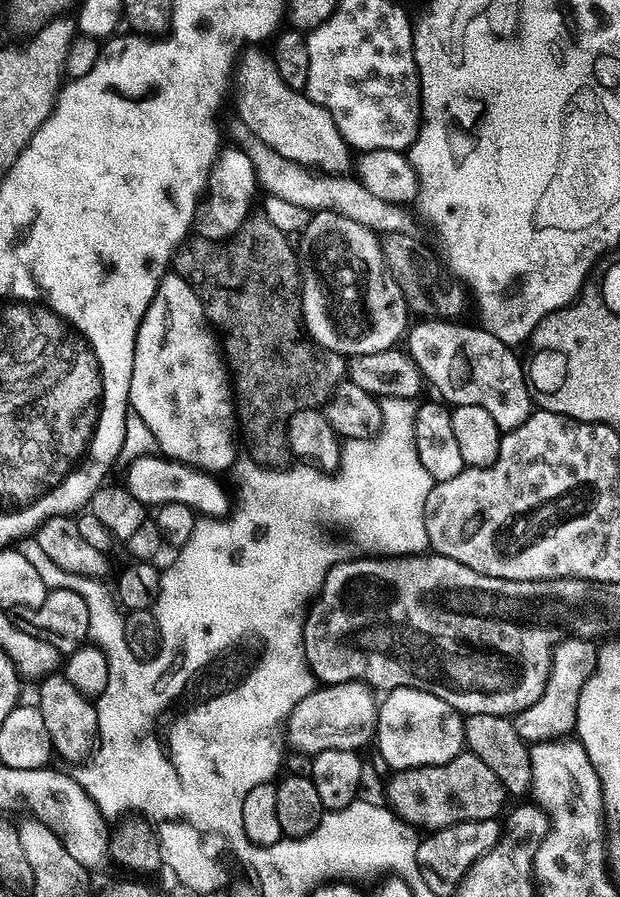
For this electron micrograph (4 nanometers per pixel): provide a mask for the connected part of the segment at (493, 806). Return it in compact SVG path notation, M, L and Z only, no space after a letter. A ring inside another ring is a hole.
M467 750L445 764L408 768L393 776L396 777L388 784L387 803L405 824L422 824L426 830L435 830L467 820L494 820L501 815L500 811L505 811L506 793L498 774Z

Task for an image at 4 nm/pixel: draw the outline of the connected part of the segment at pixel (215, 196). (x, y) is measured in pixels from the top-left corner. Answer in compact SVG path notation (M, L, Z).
M225 147L212 165L212 174L208 178L206 195L198 212L198 232L205 240L221 242L235 235L240 227L253 215L252 203L256 200L258 185L256 171L243 147Z

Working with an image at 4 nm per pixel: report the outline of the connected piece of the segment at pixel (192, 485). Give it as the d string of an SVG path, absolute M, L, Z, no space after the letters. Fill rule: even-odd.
M141 454L133 464L127 465L126 468L128 472L126 490L138 502L145 506L185 504L204 518L224 518L229 515L228 492L216 481L219 479L213 473L201 472L200 469L192 468L189 464L169 460L163 454L148 455L152 454Z

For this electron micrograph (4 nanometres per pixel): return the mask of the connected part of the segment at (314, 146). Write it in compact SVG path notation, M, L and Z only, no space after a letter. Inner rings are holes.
M245 55L238 66L238 88L240 84L240 120L249 129L251 135L257 136L274 154L290 161L305 170L315 170L320 174L336 174L353 167L354 156L348 143L342 138L338 126L334 126L334 118L322 106L318 106L307 94L296 92L286 86L278 74L275 64L267 55Z

